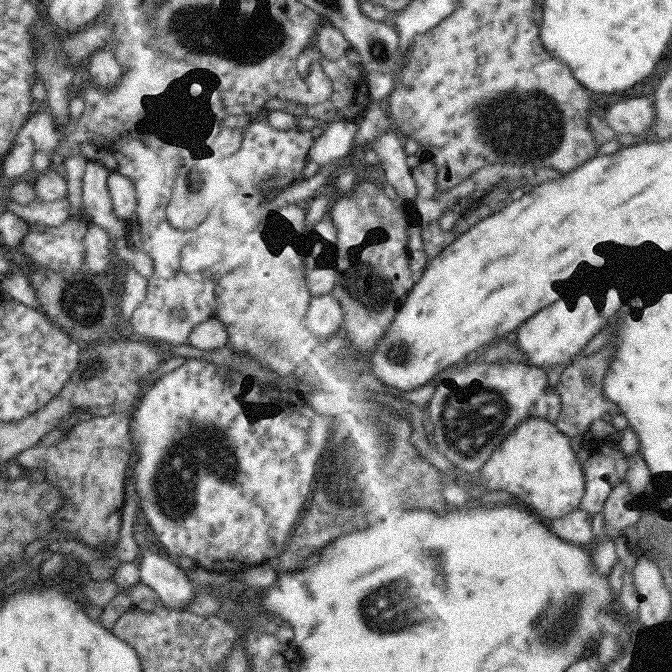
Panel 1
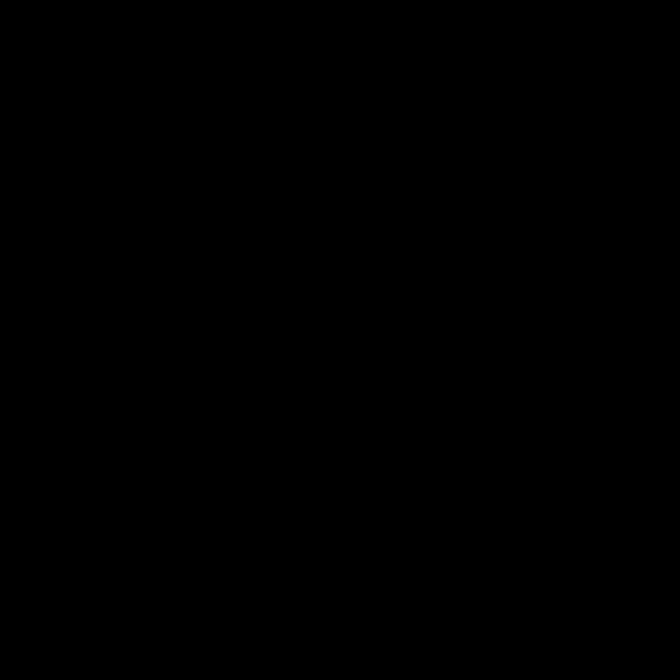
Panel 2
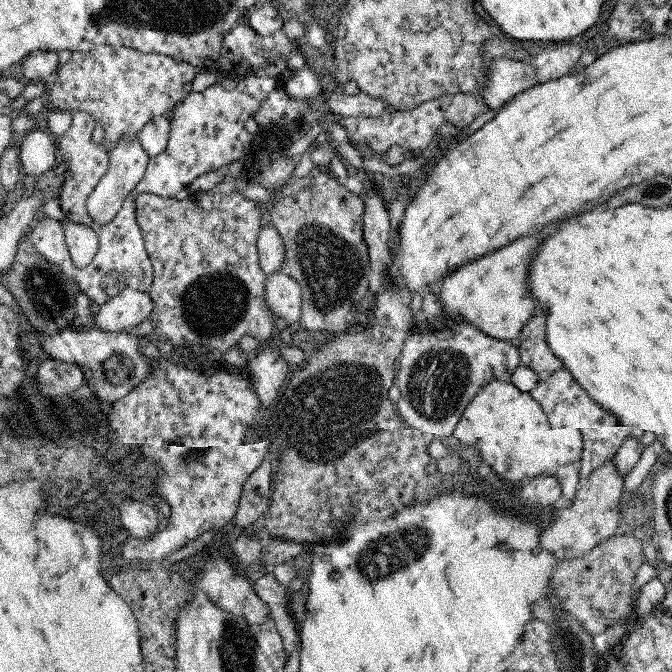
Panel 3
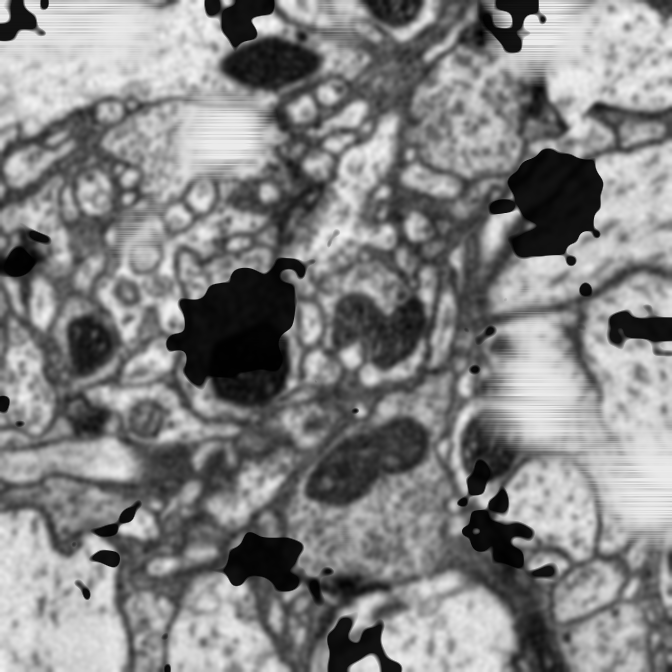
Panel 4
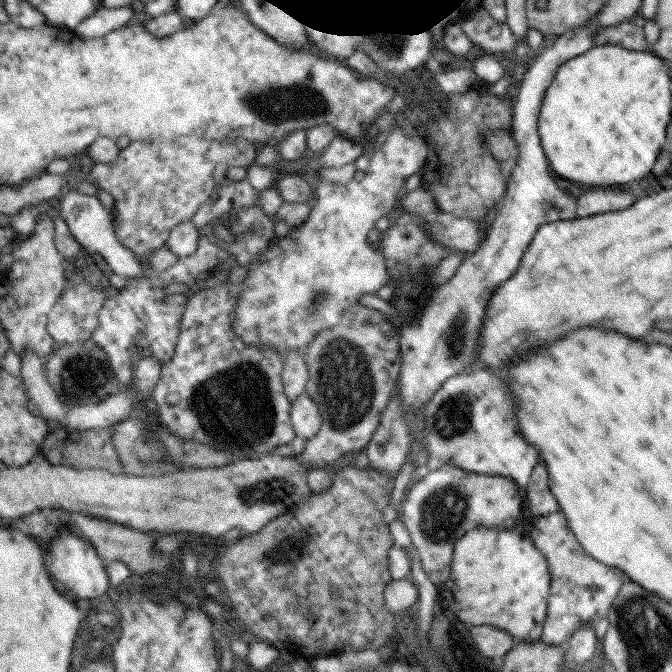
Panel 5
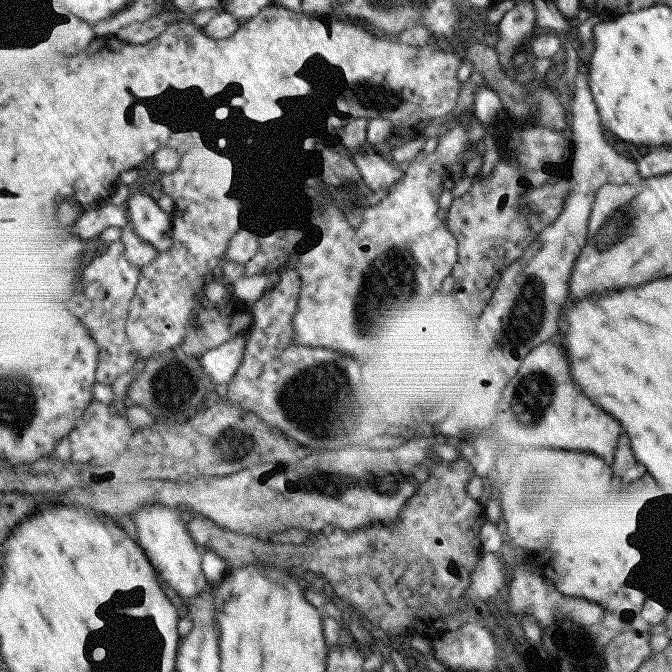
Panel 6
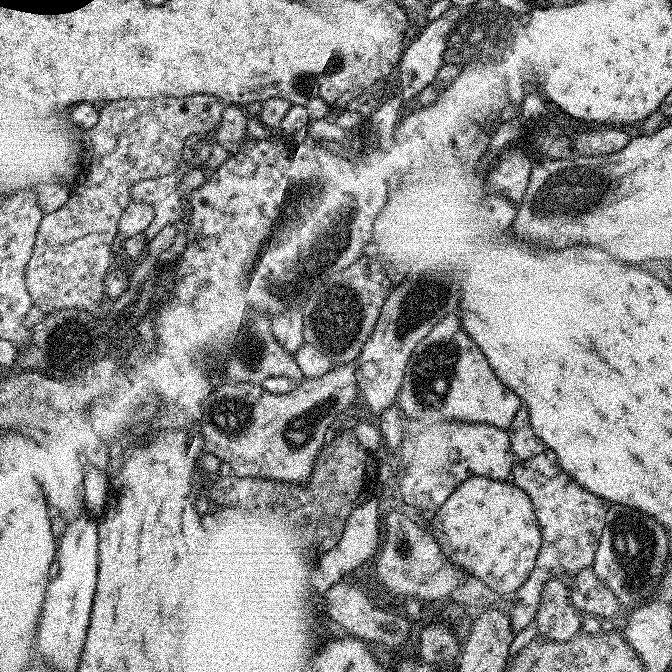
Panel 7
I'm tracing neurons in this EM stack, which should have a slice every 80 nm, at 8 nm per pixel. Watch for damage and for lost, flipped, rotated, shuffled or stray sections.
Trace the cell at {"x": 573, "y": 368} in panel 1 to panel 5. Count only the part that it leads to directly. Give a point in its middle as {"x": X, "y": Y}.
{"x": 542, "y": 502}

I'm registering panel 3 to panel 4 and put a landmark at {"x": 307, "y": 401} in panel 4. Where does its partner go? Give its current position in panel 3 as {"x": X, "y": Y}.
{"x": 253, "y": 362}

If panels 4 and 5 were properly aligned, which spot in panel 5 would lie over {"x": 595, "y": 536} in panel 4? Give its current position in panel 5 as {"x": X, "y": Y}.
{"x": 545, "y": 607}

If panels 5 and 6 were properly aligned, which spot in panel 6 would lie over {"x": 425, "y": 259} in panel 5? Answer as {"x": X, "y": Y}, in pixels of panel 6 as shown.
{"x": 494, "y": 235}

